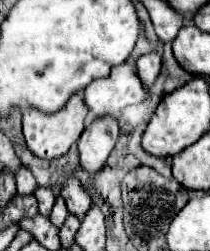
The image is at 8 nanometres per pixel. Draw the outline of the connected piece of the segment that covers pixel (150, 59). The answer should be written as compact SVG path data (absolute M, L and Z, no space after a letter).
M147 53L137 59L137 75L143 83L143 87L153 87L157 77L161 73L161 57L157 53Z

